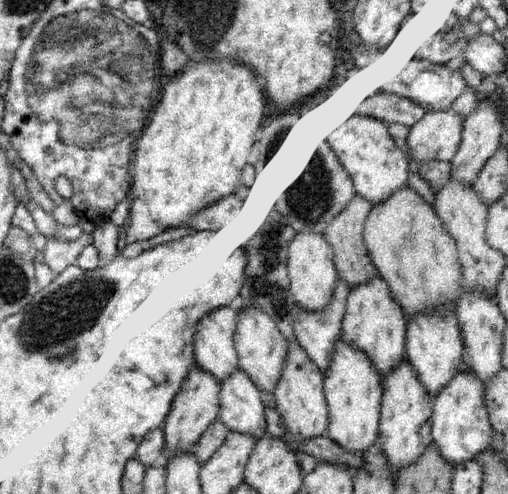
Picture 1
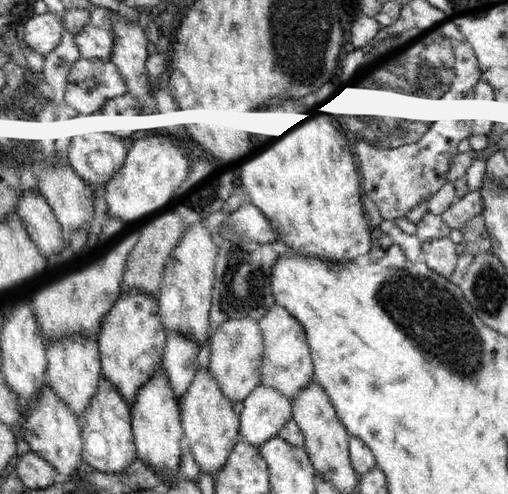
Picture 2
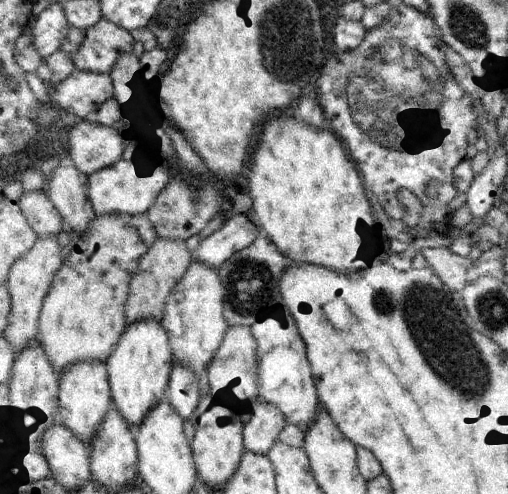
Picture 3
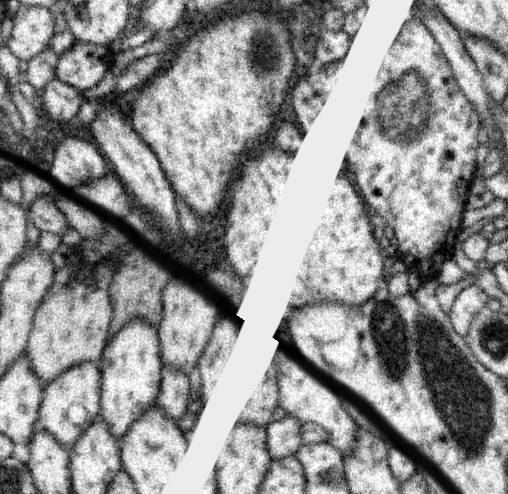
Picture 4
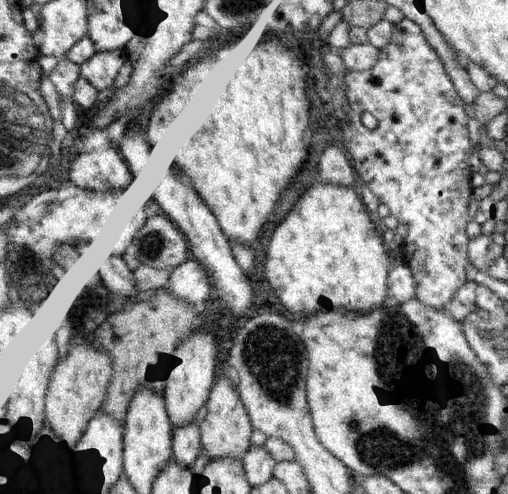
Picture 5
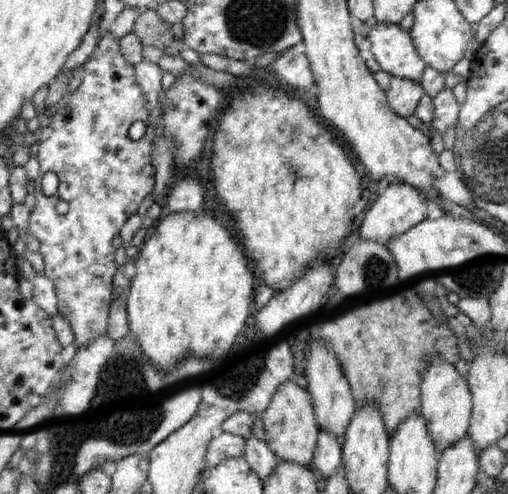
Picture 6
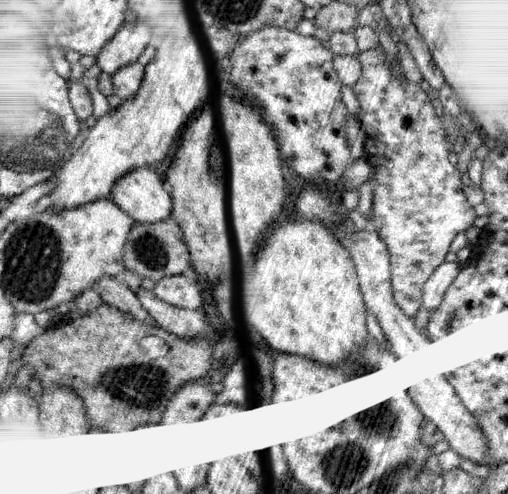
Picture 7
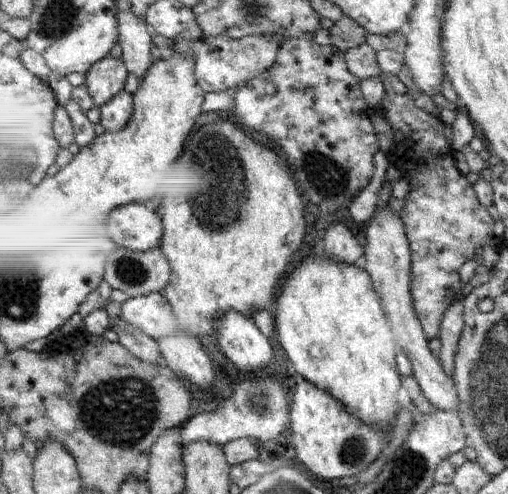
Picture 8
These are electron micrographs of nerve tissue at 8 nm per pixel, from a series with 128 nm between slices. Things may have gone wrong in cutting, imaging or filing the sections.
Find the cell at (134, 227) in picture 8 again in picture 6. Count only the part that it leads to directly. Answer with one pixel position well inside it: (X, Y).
(399, 208)

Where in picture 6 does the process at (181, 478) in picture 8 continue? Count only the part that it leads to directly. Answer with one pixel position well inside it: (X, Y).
(328, 392)

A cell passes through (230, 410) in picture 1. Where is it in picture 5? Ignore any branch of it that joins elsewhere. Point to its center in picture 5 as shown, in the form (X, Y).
(260, 466)

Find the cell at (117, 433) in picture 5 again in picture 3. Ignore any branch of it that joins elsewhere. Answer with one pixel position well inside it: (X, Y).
(85, 397)

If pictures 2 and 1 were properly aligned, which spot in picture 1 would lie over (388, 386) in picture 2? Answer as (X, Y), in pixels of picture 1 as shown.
(121, 389)

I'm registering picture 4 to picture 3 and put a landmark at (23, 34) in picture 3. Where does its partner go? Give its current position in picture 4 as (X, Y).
(0, 38)

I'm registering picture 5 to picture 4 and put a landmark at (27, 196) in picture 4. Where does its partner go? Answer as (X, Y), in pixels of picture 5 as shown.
(26, 210)

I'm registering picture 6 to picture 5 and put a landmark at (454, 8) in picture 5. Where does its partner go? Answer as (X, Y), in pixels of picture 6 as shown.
(67, 3)

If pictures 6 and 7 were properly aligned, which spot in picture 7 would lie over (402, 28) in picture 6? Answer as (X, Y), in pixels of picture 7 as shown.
(126, 2)

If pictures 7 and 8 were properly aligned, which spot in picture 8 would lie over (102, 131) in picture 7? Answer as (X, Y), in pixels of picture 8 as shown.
(85, 146)

